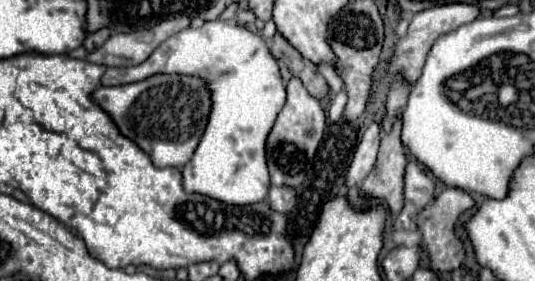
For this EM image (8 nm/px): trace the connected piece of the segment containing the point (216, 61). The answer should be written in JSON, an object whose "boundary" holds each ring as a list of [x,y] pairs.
{"boundary":[[[211,20],[201,28],[185,28],[169,36],[143,64],[107,68],[101,84],[131,84],[155,74],[191,74],[207,80],[207,88],[211,88],[211,116],[203,140],[199,140],[193,158],[183,166],[185,192],[197,192],[233,206],[263,202],[269,192],[265,140],[285,104],[279,66],[265,40],[235,22]]]}

